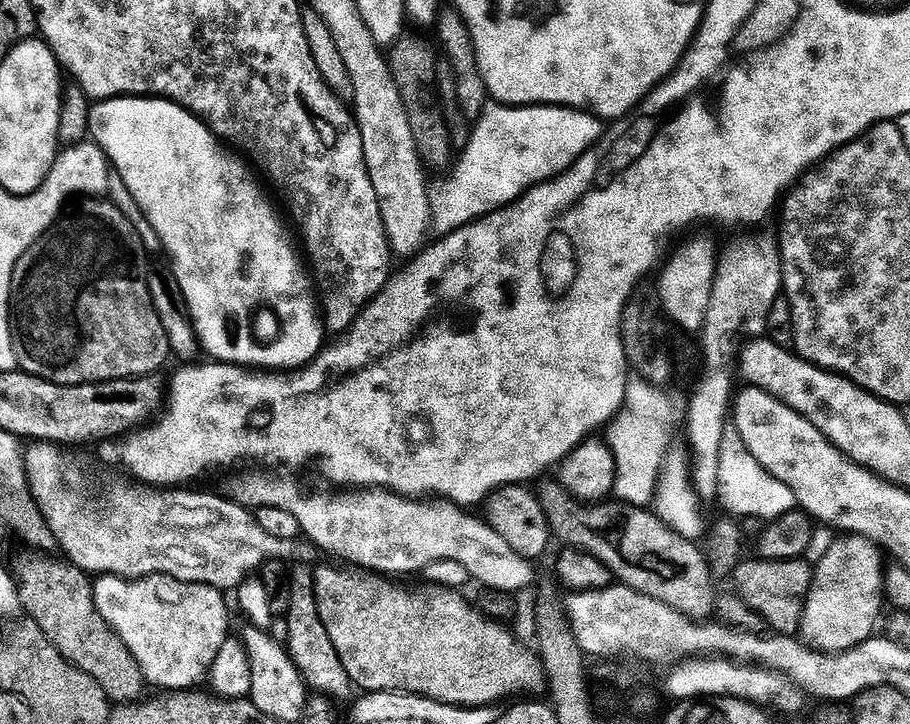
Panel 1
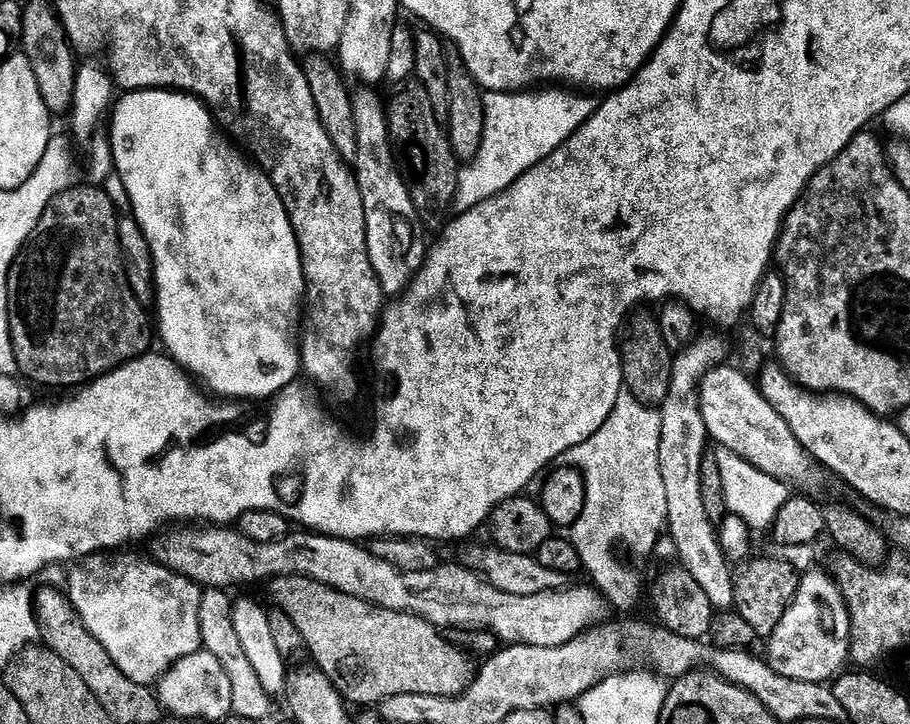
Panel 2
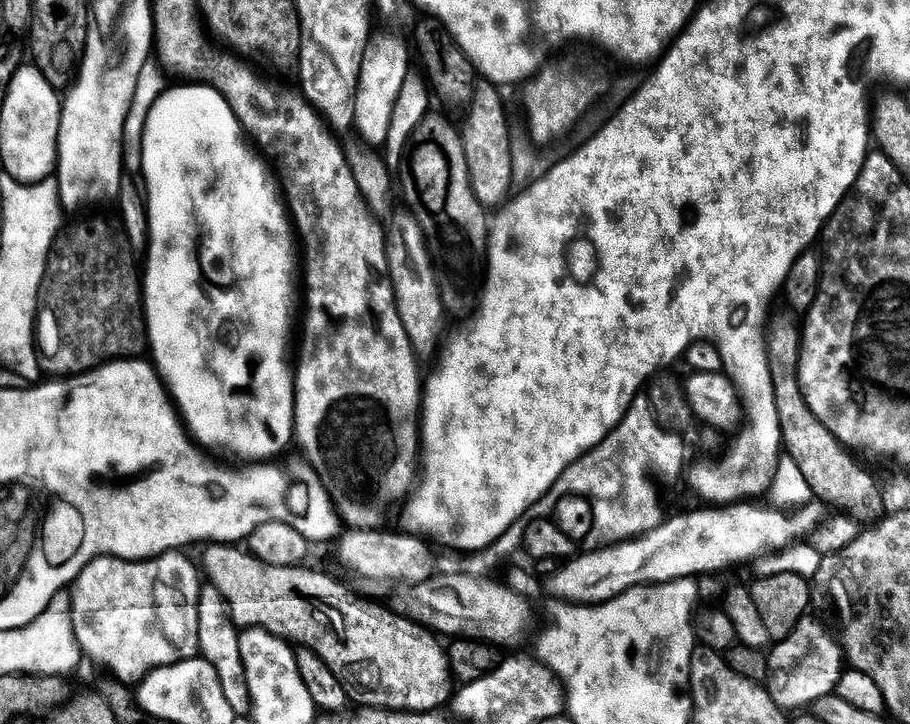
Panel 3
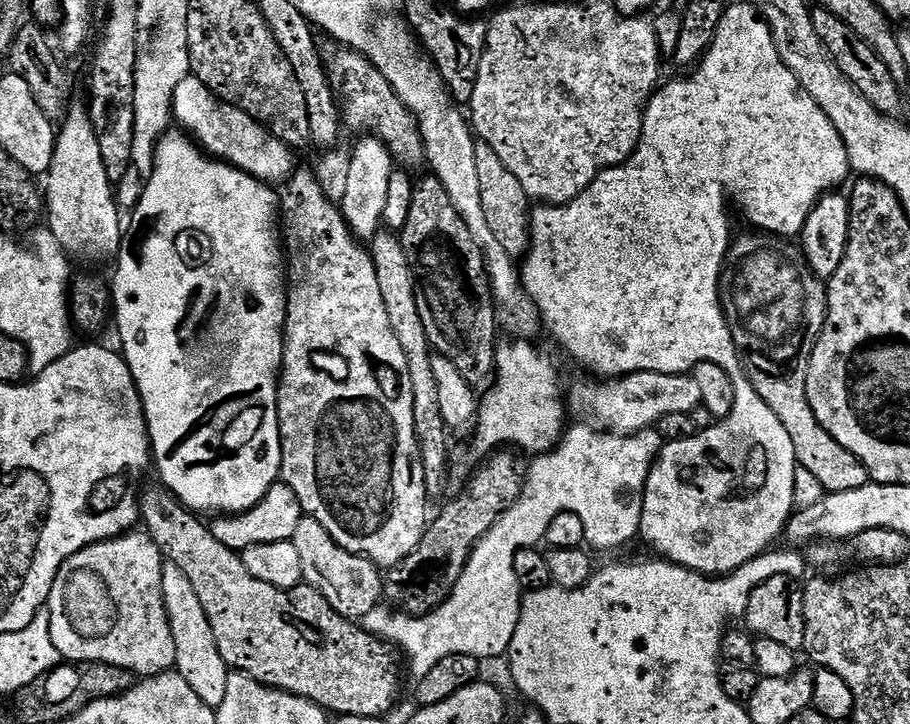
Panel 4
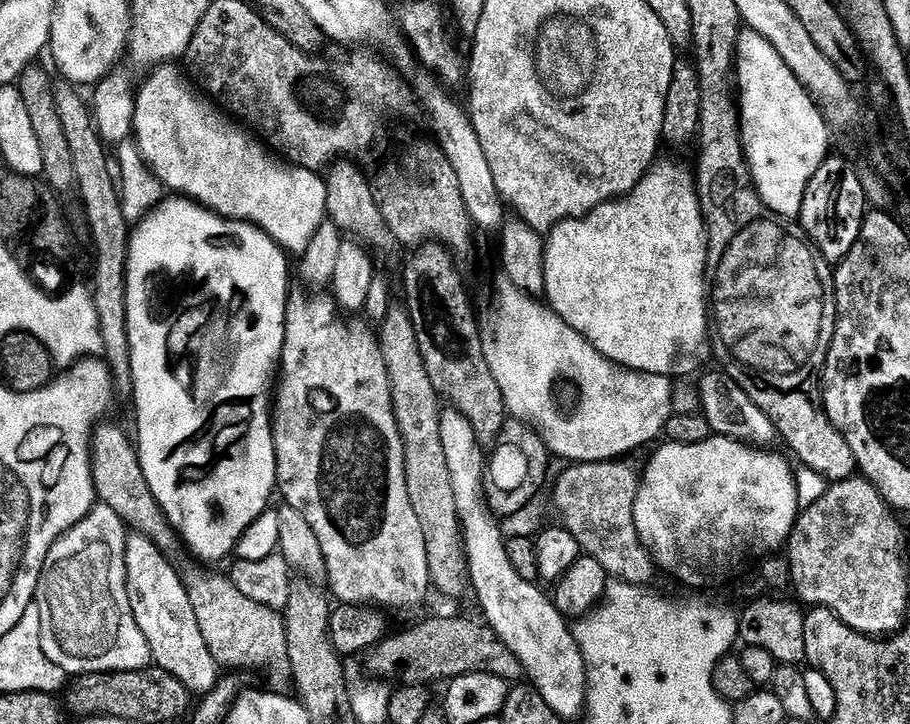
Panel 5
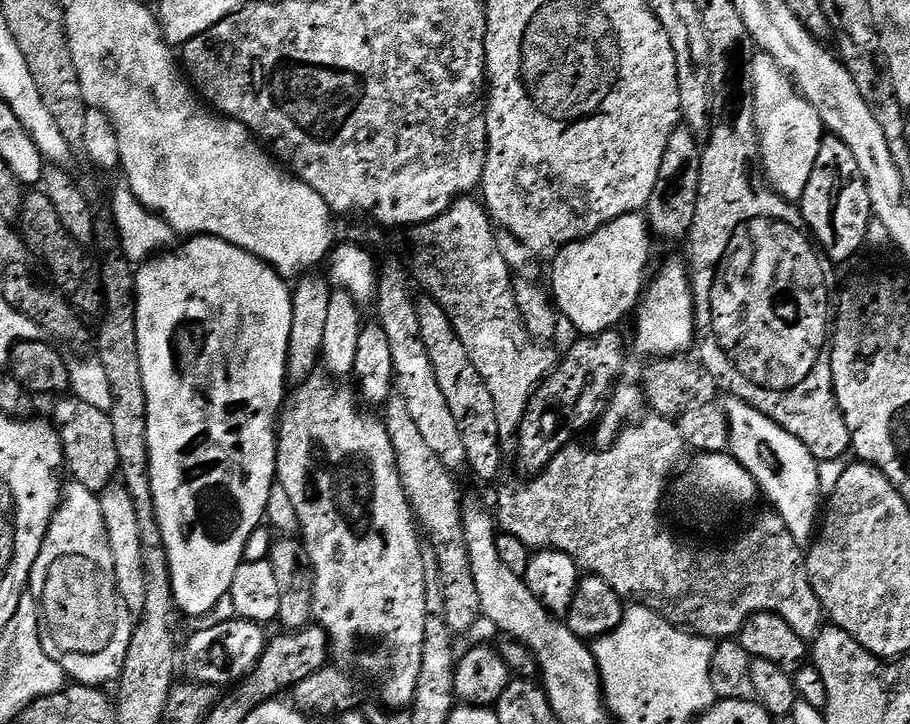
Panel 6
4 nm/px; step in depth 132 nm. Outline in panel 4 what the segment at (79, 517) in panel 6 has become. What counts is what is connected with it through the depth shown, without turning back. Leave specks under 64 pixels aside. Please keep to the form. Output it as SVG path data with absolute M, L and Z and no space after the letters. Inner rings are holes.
M133 530L122 536L115 536L113 540L103 540L97 544L86 546L78 554L74 554L58 570L54 578L54 586L48 595L46 610L50 614L50 638L54 646L60 651L61 657L68 662L87 662L89 664L113 664L130 670L137 677L147 678L169 671L176 663L176 647L174 634L170 630L168 611L164 608L164 570L166 561L158 550L158 546L148 537L147 531Z

